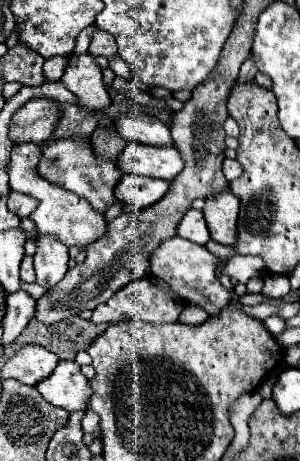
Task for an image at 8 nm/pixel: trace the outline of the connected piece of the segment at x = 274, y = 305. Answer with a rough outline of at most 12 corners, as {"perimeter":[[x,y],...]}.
{"perimeter":[[263,302],[259,306],[245,306],[253,318],[265,318],[277,314],[281,302]]}

